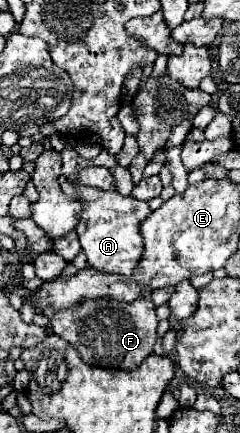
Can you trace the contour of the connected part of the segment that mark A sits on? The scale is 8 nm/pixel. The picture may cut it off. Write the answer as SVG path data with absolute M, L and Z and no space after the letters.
M65 181L61 187L67 195L73 195L85 203L85 213L81 213L77 235L81 241L81 249L87 255L87 265L107 273L131 275L143 255L143 237L139 231L139 223L151 213L151 209L147 211L147 201L125 197L119 191L75 187L75 183L71 181Z

